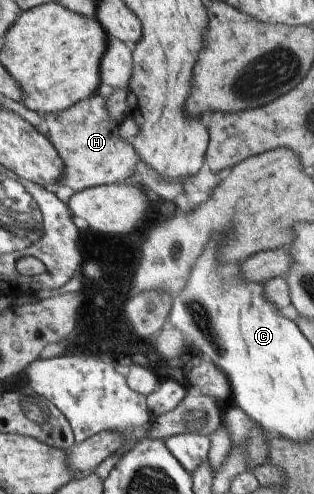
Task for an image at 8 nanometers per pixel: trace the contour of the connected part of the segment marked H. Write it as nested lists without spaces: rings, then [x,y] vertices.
[[[97,91],[63,112],[47,114],[46,121],[49,140],[65,164],[63,178],[59,181],[61,186],[77,192],[89,187],[121,183],[133,176],[135,170],[143,169],[131,139],[125,140],[119,136],[121,123],[109,114],[107,96],[101,96]]]

